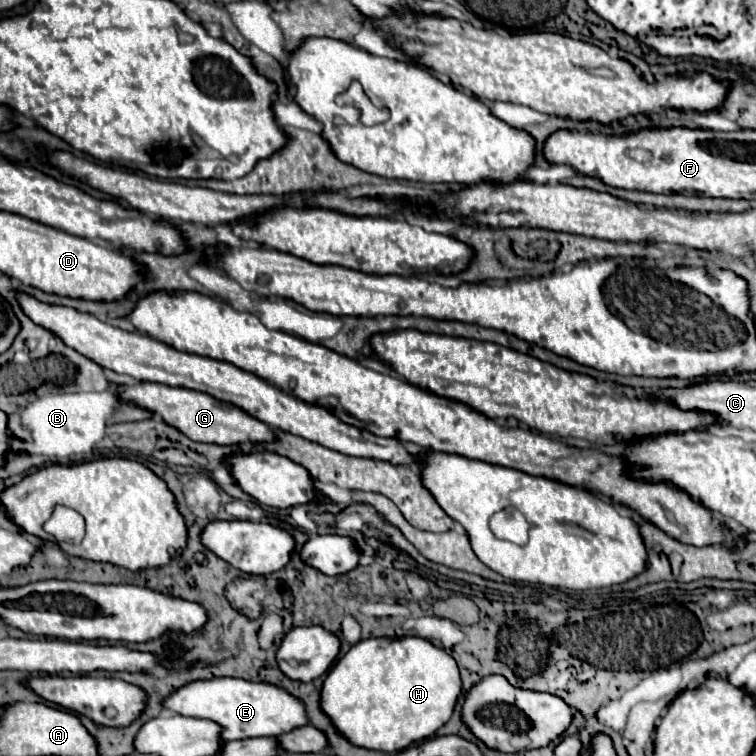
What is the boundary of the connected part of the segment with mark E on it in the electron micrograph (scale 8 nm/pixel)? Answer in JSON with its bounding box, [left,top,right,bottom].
[162,678,308,740]

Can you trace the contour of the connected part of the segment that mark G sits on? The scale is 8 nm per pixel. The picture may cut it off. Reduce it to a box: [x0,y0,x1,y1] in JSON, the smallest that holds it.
[118,382,276,446]

